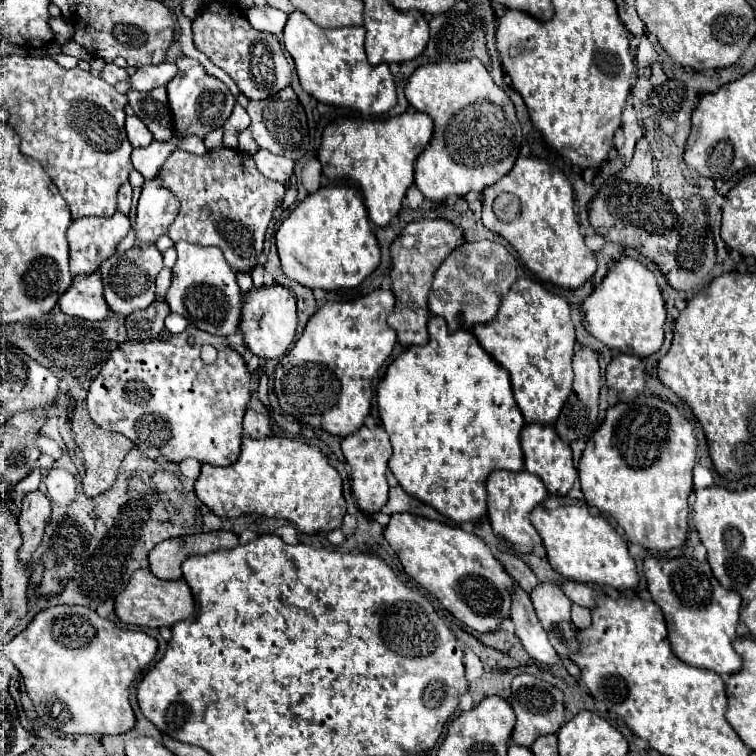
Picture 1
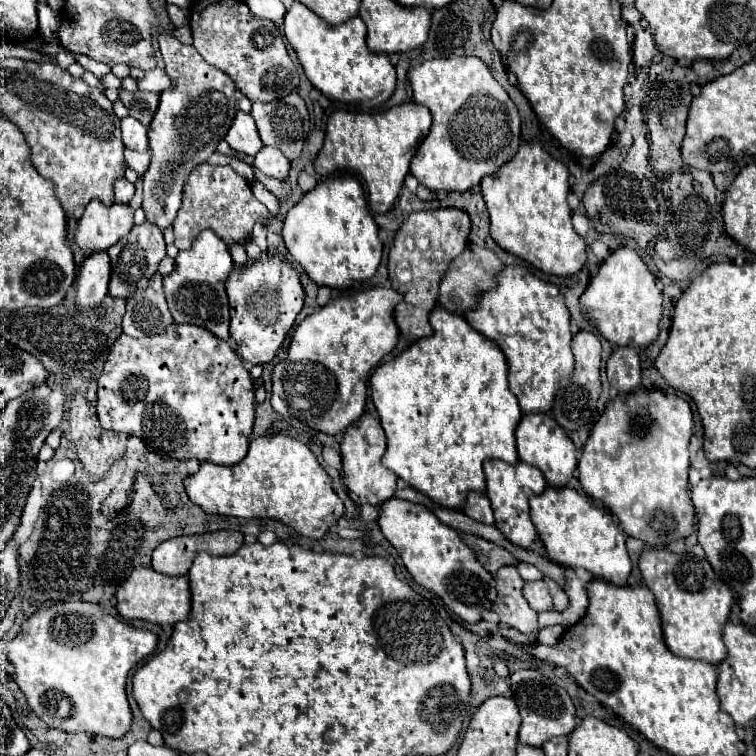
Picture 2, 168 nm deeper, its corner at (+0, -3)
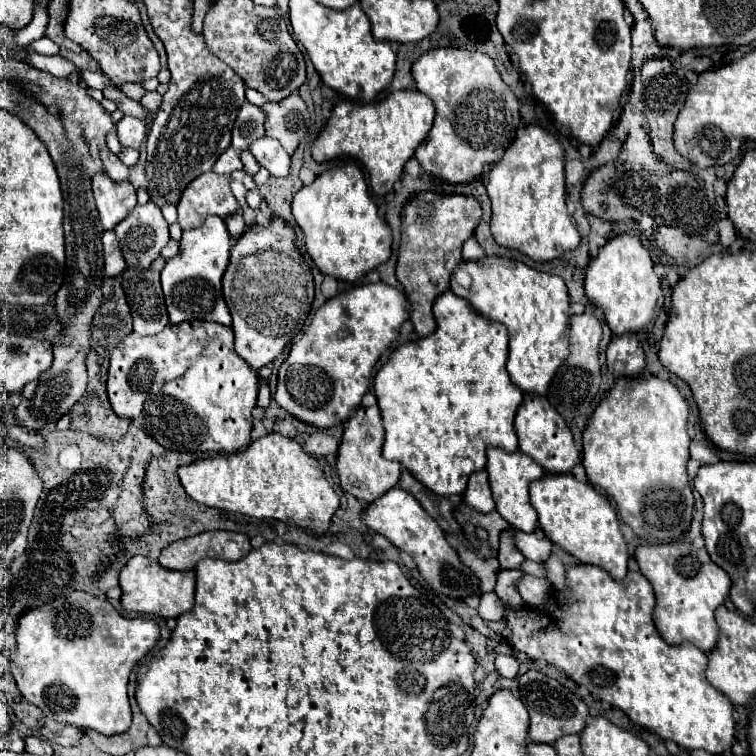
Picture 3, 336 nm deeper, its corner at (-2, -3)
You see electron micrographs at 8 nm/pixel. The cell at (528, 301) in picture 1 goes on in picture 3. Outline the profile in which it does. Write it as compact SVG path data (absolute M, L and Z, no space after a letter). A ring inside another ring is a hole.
M483 256L481 260L469 260L461 262L453 276L451 276L451 290L469 300L471 306L485 318L501 322L507 332L509 332L509 358L507 358L507 372L517 388L523 392L539 394L543 396L549 388L549 382L561 362L569 356L569 296L567 296L567 286L561 276L539 272L535 268L529 268L523 262L511 260L511 258L501 258L501 256Z

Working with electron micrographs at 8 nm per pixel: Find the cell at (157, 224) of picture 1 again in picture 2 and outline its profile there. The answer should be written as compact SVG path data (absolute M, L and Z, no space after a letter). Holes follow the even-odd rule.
M163 32L159 36L159 46L161 46L161 54L165 60L165 70L171 78L171 88L161 92L157 114L149 126L151 128L149 148L153 152L153 158L151 158L149 170L143 176L143 210L145 210L147 222L159 226L159 230L165 230L167 226L173 224L173 220L177 218L177 210L181 208L181 190L187 180L187 174L197 164L203 164L217 150L219 140L225 138L235 118L235 90L237 88L227 74L207 64L193 46L183 46L179 40L175 40L173 32Z

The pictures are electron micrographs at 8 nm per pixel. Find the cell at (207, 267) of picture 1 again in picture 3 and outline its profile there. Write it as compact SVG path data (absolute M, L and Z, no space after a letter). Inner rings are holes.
M209 216L203 226L195 230L183 230L177 258L171 258L161 272L161 286L171 324L185 320L211 320L231 326L231 314L221 292L221 276L229 264L231 244L233 238L227 232L225 220L217 216Z

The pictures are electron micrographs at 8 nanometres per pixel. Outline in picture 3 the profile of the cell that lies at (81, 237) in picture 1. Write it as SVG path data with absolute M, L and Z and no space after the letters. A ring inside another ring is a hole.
M105 172L93 176L93 194L99 210L99 218L105 230L111 230L137 206L135 188L131 182L113 182Z

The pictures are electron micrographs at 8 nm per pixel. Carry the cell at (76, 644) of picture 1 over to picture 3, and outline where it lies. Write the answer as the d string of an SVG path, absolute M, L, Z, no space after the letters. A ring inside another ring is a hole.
M71 592L61 608L33 608L17 622L17 648L9 660L19 692L39 706L51 720L71 724L81 730L97 730L105 736L121 734L131 726L127 682L135 664L159 640L159 626L153 618L125 618L107 600L87 592Z

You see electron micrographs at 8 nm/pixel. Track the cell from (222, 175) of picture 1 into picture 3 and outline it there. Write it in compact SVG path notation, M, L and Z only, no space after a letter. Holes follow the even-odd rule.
M205 172L197 176L181 194L177 204L179 224L183 230L191 230L203 224L209 214L227 218L239 212L239 204L229 188L231 176L217 176L215 172Z

